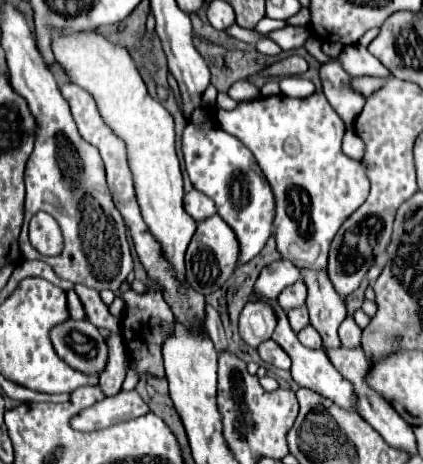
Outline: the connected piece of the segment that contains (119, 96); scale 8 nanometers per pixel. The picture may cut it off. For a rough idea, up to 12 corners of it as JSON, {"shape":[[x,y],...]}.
{"shape":[[55,36],[71,82],[127,142],[145,224],[185,278],[183,206],[173,116],[123,46]]}

